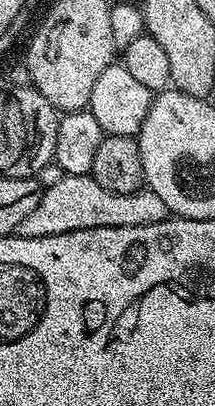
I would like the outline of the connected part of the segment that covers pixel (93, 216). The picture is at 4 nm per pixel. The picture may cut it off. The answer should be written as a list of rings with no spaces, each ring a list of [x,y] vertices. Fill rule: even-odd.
[[[93,176],[64,177],[55,187],[44,187],[35,211],[19,223],[18,237],[50,237],[67,235],[71,231],[98,229],[99,227],[139,227],[166,220],[170,216],[167,203],[147,187],[131,195],[115,195],[107,187],[99,187]]]

